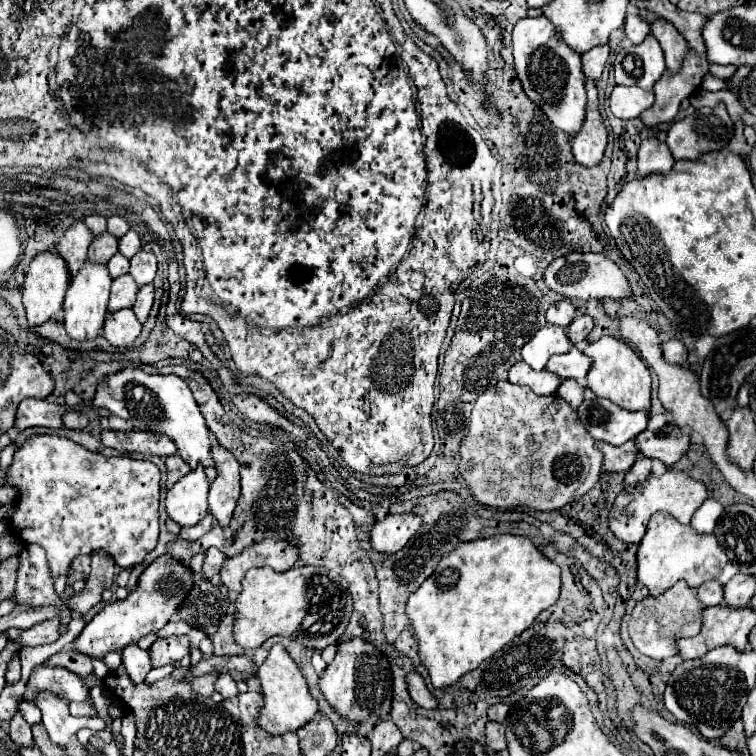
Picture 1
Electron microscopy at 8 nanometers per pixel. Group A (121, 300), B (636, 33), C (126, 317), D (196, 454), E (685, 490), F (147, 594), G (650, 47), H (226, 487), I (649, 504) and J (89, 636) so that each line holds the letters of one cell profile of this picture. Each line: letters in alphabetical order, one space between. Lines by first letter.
A
B
C
D
E I
F J
G
H

